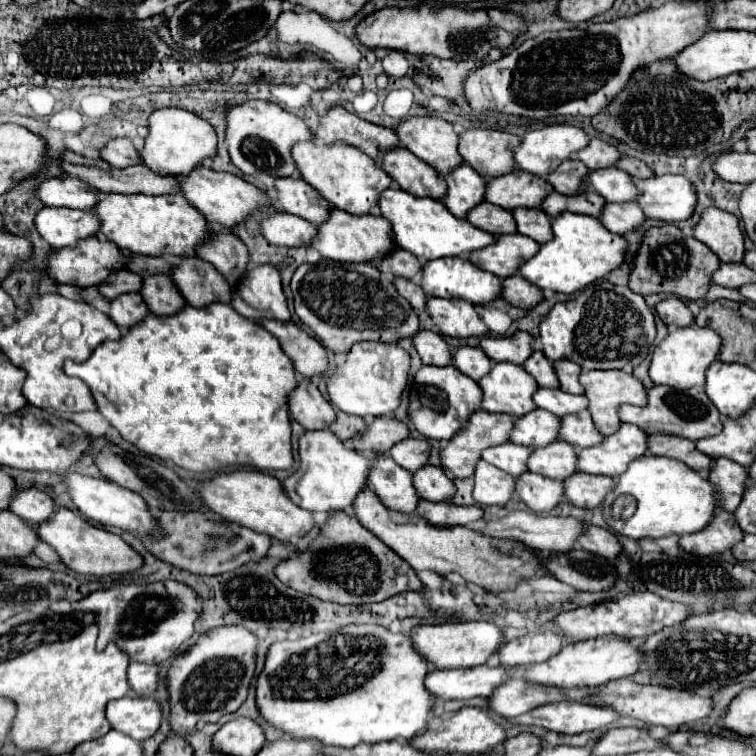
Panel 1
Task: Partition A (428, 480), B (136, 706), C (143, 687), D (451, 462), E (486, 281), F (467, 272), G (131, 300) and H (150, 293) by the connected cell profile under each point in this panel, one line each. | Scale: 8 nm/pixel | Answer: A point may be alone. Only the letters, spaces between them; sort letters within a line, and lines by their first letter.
A
B
C
D
E F
G
H

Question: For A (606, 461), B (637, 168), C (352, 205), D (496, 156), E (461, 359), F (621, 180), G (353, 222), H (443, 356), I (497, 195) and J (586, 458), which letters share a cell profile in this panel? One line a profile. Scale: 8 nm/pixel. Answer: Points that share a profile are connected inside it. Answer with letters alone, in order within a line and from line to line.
A J
B
C
D
E
F
G
H
I

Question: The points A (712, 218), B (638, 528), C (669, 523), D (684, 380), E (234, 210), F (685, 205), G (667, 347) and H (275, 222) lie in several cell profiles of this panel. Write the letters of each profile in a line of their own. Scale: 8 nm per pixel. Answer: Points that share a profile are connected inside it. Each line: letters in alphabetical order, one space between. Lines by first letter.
A
B C
D G
E
F
H

